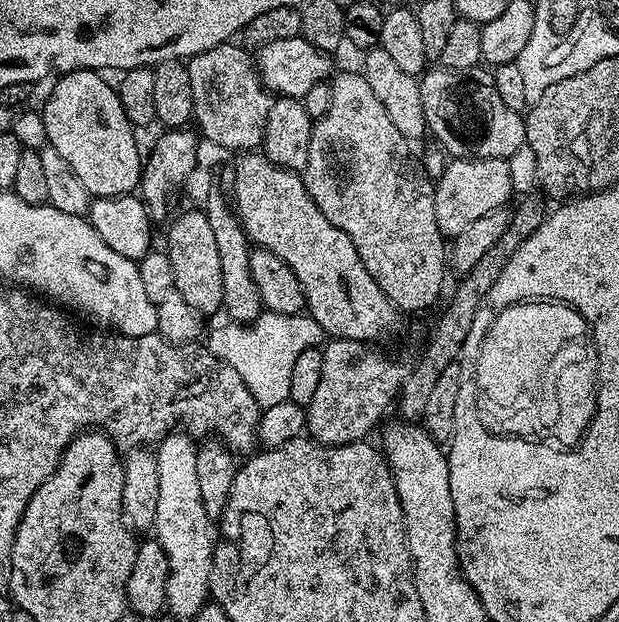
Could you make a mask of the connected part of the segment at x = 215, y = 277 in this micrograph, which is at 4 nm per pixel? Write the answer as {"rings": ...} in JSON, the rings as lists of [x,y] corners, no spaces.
{"rings":[[[204,209],[185,210],[177,219],[174,217],[168,223],[169,247],[167,253],[171,260],[171,276],[173,277],[173,289],[191,308],[195,308],[198,314],[208,316],[223,307],[223,267],[219,261],[219,247],[215,245],[215,235],[211,229],[211,220],[207,220]]]}

